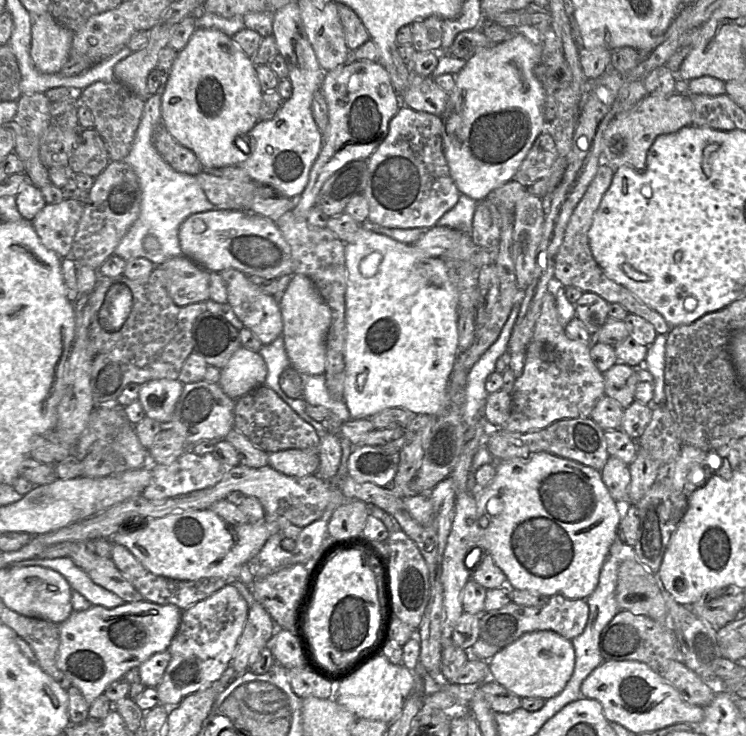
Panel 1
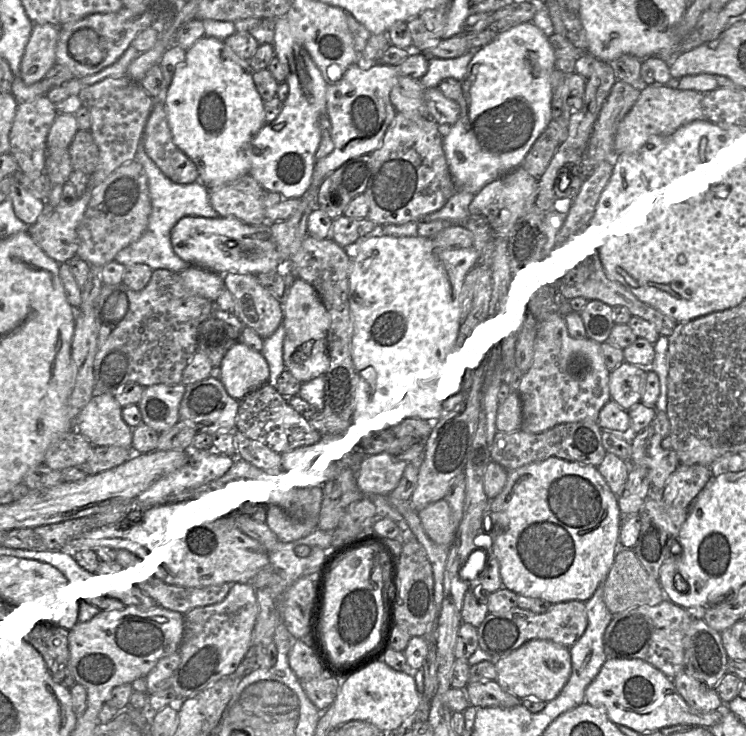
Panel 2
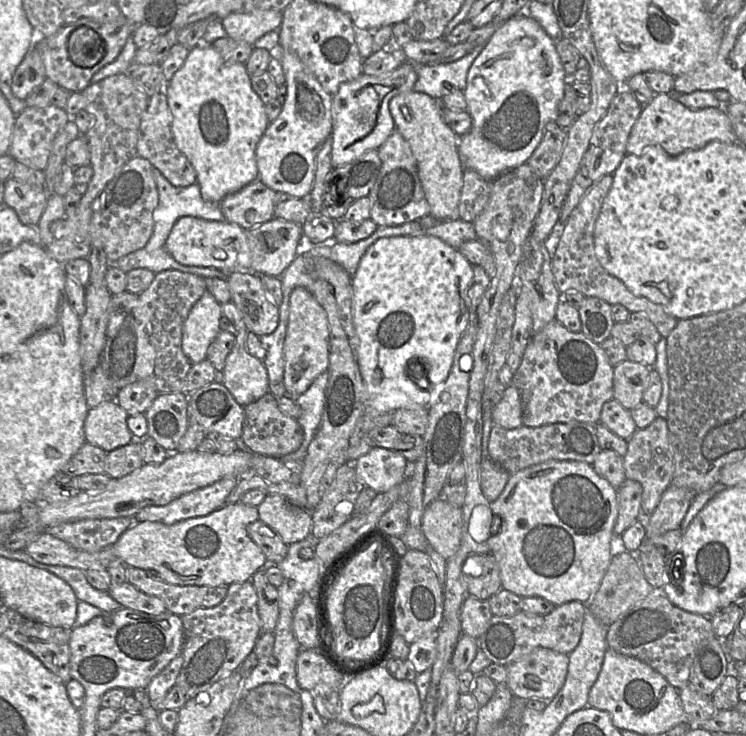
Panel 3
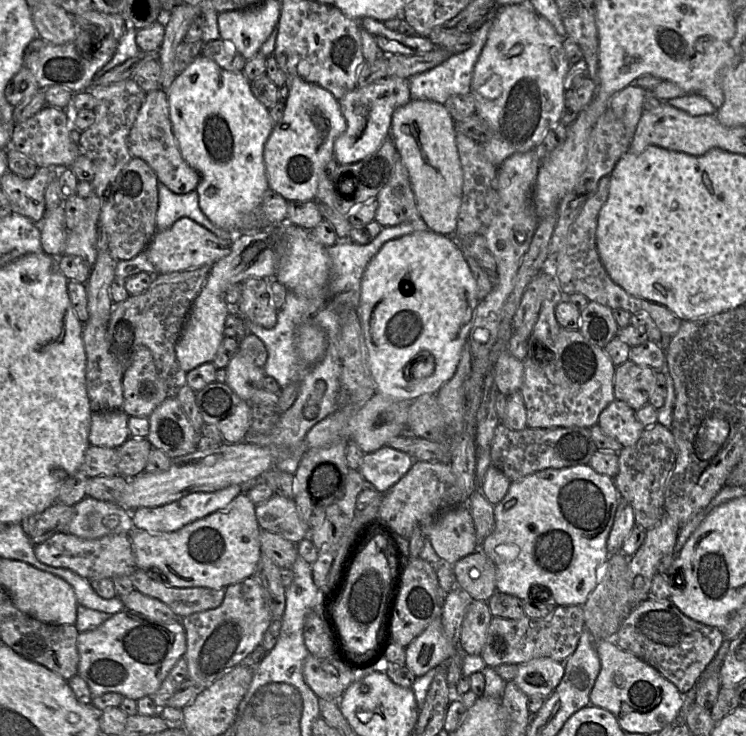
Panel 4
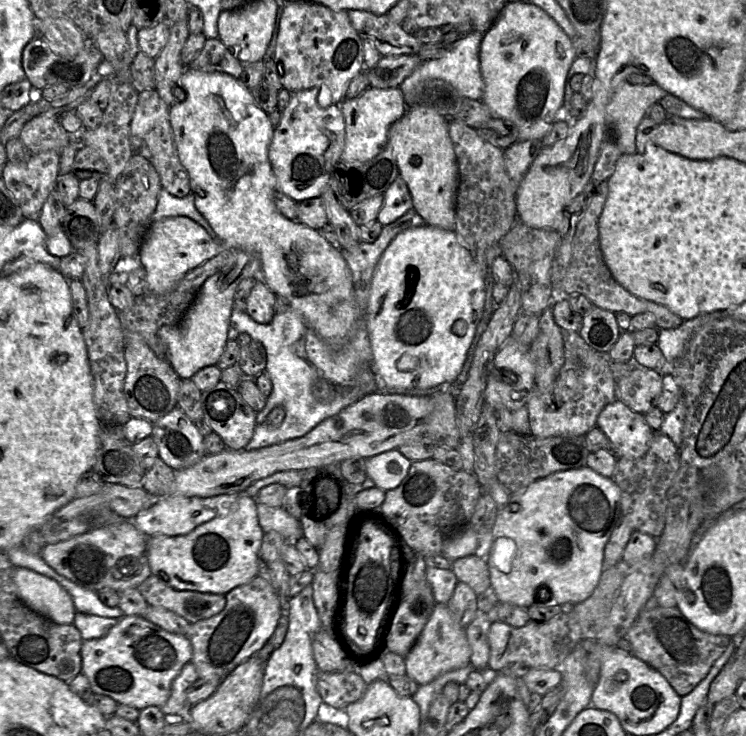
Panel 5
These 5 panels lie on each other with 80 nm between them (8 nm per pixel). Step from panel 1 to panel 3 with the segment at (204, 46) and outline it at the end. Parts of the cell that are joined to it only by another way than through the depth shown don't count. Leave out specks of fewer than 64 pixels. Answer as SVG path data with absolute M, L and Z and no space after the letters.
M202 43L190 49L183 66L164 88L175 144L194 167L205 201L219 204L227 195L258 179L255 150L269 121L265 104L252 89L250 77L245 64L225 61L210 44Z

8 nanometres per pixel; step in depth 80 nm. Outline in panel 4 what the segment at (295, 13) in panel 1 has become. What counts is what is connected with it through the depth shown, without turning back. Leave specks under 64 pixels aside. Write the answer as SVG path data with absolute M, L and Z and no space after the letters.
M294 76L287 78L289 95L282 119L264 145L263 159L269 188L289 201L314 200L321 169L334 157L334 142L345 131L346 121L338 100L317 84Z

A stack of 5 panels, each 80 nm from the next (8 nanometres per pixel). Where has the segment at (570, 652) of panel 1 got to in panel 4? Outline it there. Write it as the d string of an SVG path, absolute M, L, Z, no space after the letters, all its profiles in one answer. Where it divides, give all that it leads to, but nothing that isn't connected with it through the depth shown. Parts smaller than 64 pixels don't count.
M540 657L519 664L513 680L527 696L547 698L559 685L564 672L564 663Z

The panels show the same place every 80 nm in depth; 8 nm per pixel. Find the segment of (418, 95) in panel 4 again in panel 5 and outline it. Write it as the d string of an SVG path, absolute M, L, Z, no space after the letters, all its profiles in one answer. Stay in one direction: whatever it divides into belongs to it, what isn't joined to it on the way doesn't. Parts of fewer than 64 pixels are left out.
M470 32L467 36L454 42L448 52L441 58L422 62L404 82L400 89L404 96L406 106L417 107L418 85L426 79L440 79L450 84L457 93L464 97L482 101L485 84L480 70L480 44L485 33Z

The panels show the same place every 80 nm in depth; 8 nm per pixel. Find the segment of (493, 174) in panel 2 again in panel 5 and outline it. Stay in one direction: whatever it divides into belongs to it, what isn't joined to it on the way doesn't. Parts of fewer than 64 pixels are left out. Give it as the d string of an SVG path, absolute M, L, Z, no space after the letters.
M528 1L507 3L480 44L480 70L485 84L482 102L490 109L493 118L510 124L517 142L541 140L563 105L566 76L576 58L571 38L543 9Z

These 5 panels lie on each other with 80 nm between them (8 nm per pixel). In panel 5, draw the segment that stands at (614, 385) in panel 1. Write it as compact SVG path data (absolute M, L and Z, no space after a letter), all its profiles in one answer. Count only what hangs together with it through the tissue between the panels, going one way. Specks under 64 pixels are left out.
M636 366L616 382L616 400L631 410L644 415L657 405L662 392L662 374L659 370Z

